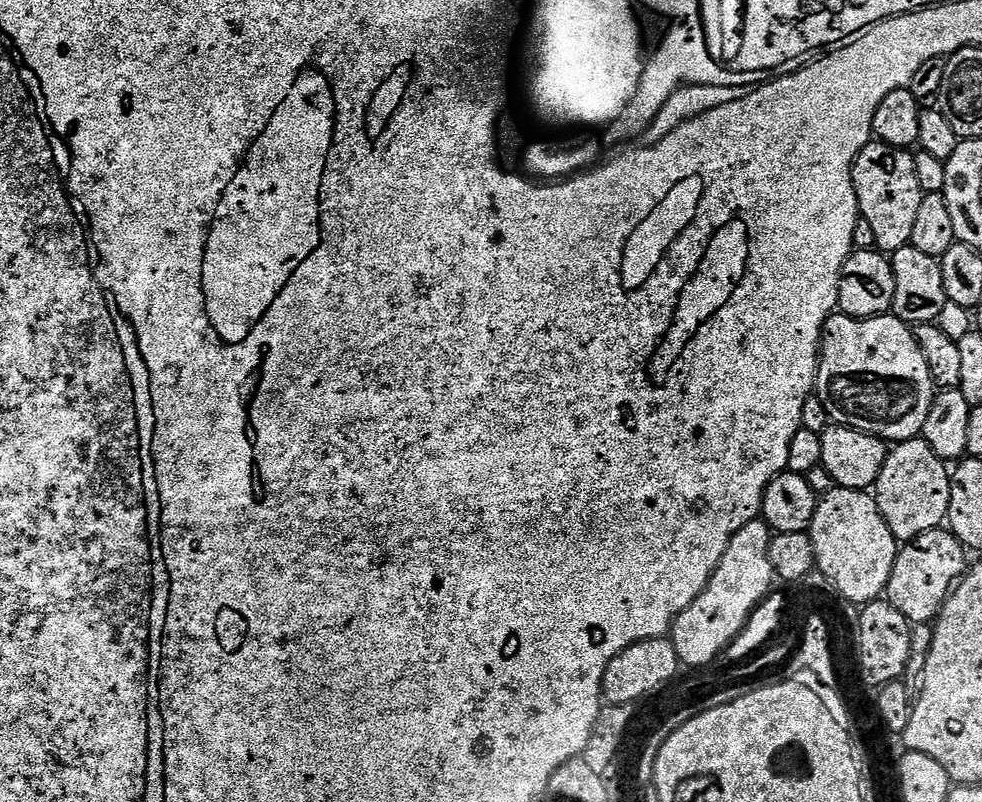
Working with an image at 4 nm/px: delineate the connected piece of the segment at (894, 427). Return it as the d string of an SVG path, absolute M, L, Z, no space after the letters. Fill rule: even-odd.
M833 314L824 324L824 335L818 348L815 395L837 425L853 428L882 440L899 442L915 440L923 433L924 423L932 409L934 385L926 358L916 341L916 333L894 314L856 320L853 316Z

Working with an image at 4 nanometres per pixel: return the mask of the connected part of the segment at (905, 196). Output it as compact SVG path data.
M869 142L854 162L852 181L860 203L860 215L876 239L875 247L885 254L909 247L914 221L918 219L918 206L922 206L926 195L918 182L915 155L907 148Z

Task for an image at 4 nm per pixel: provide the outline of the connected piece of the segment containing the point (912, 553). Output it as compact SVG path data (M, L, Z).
M943 527L930 530L918 538L907 541L897 551L896 561L890 570L886 599L908 620L909 624L932 624L944 607L954 585L966 571L966 549L951 531Z

